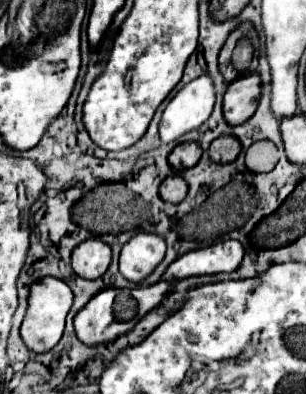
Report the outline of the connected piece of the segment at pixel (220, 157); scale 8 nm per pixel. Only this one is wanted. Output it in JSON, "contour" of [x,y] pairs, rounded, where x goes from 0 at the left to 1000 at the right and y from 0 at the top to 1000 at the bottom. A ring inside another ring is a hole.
{"contour":[[[712,348],[706,358],[693,358],[680,388],[686,388],[686,404],[699,404],[699,414],[758,414],[778,388],[784,388],[784,363],[771,348]]]}

